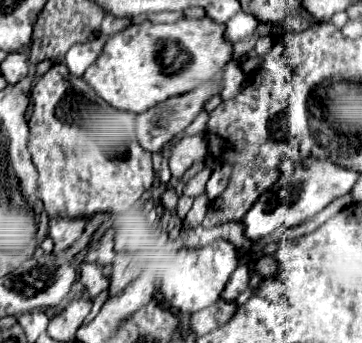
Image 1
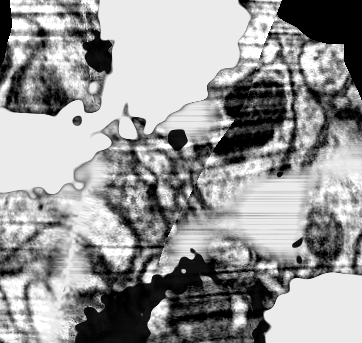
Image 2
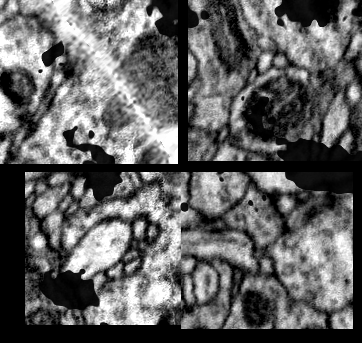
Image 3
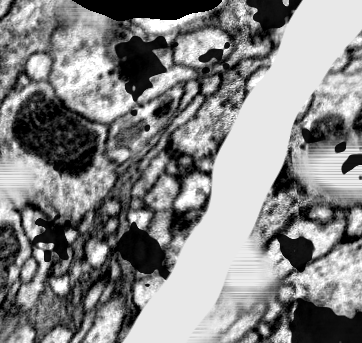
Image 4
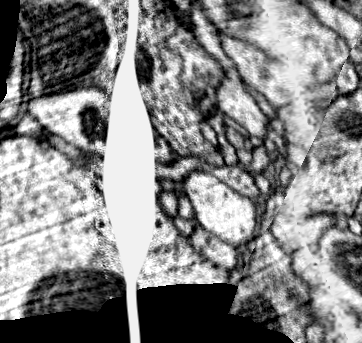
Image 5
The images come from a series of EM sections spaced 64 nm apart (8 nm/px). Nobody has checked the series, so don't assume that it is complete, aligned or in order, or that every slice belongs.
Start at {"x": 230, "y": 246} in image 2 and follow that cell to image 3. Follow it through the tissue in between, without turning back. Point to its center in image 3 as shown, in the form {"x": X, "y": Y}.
{"x": 337, "y": 122}

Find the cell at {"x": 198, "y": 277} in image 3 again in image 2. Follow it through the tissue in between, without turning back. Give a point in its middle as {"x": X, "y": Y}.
{"x": 327, "y": 61}

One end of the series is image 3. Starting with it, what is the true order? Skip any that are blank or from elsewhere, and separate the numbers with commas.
3, 5, 1, 4, 2

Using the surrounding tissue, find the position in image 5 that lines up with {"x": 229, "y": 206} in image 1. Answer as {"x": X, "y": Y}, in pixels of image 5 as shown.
{"x": 193, "y": 146}

